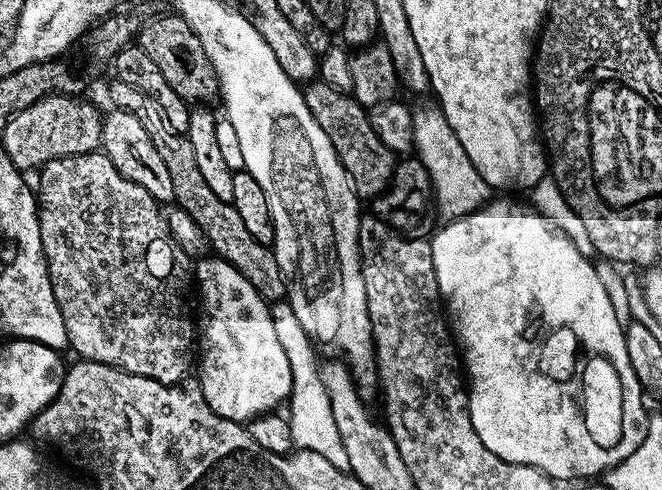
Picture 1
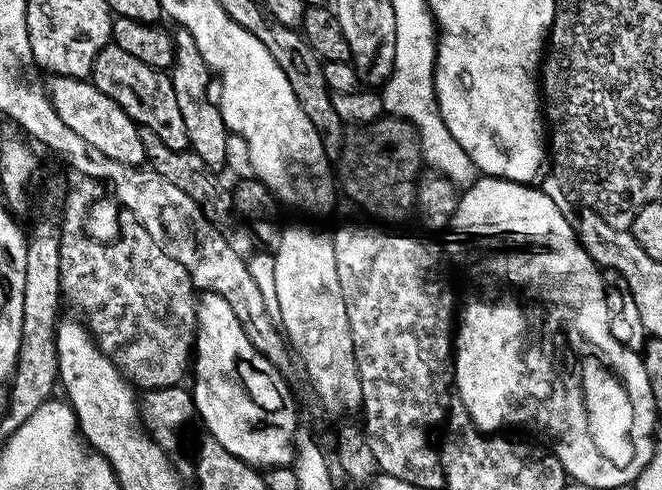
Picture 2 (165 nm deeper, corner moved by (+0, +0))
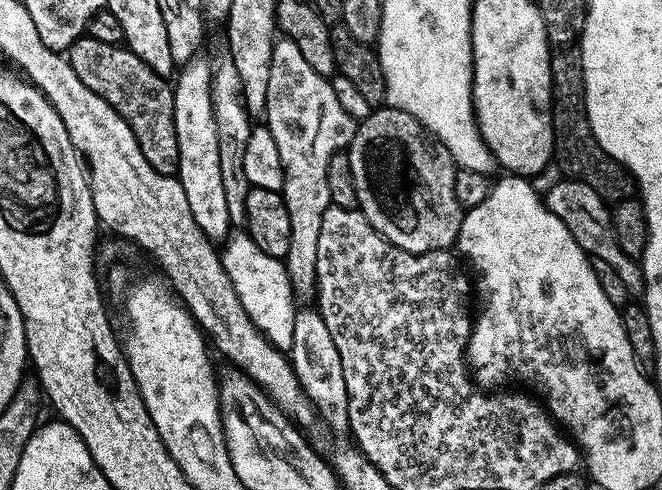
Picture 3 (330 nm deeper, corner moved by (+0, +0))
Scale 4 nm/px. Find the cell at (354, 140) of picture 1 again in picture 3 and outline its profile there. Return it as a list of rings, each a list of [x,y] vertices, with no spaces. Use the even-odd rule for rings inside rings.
[[[381,106],[372,111],[365,120],[357,123],[356,133],[351,144],[348,145],[346,153],[349,156],[350,174],[353,175],[354,190],[357,192],[358,210],[370,221],[376,232],[379,232],[381,236],[387,238],[394,246],[398,246],[407,252],[443,252],[451,249],[455,245],[465,214],[465,209],[461,208],[458,198],[454,194],[454,180],[458,169],[454,158],[450,154],[450,150],[446,150],[446,146],[442,146],[440,140],[433,139],[429,132],[416,119],[397,108]]]

